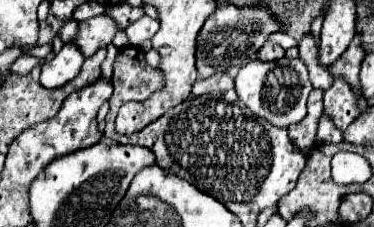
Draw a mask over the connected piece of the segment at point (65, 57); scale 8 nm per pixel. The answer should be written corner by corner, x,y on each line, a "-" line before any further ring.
67,42
55,54
55,58
51,58
43,64
41,84
45,88
59,88
59,86
67,84
69,80
73,80
73,76
79,74
83,60
85,58
83,58
81,50
77,50
77,46
73,46
73,42

